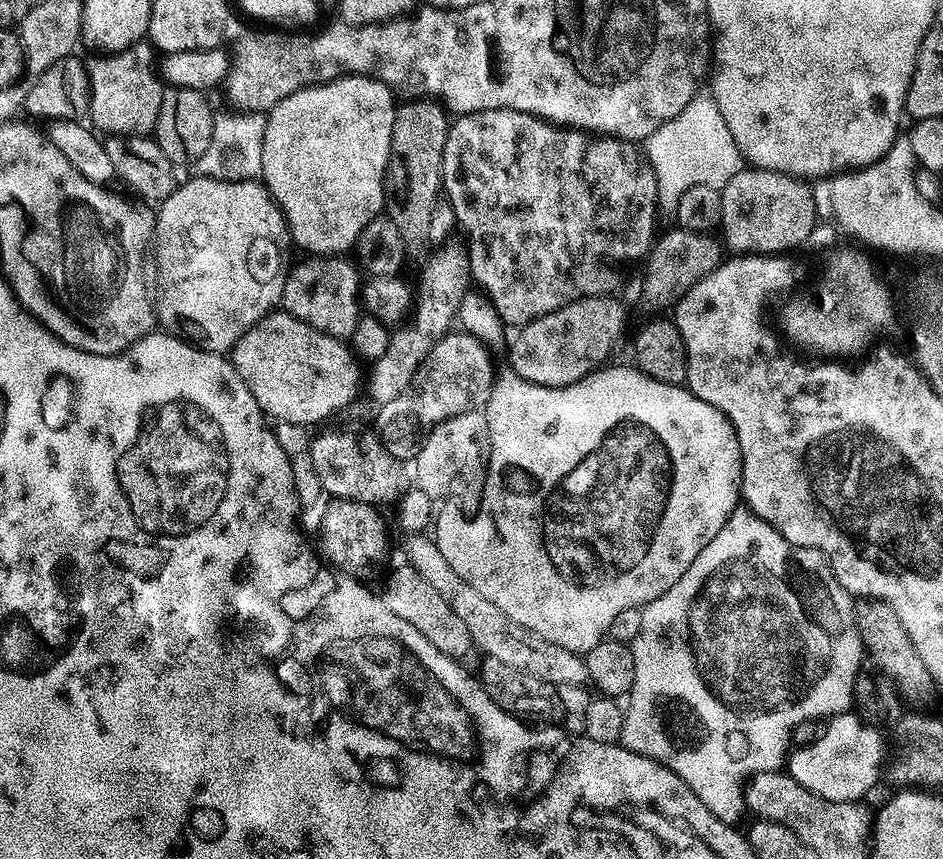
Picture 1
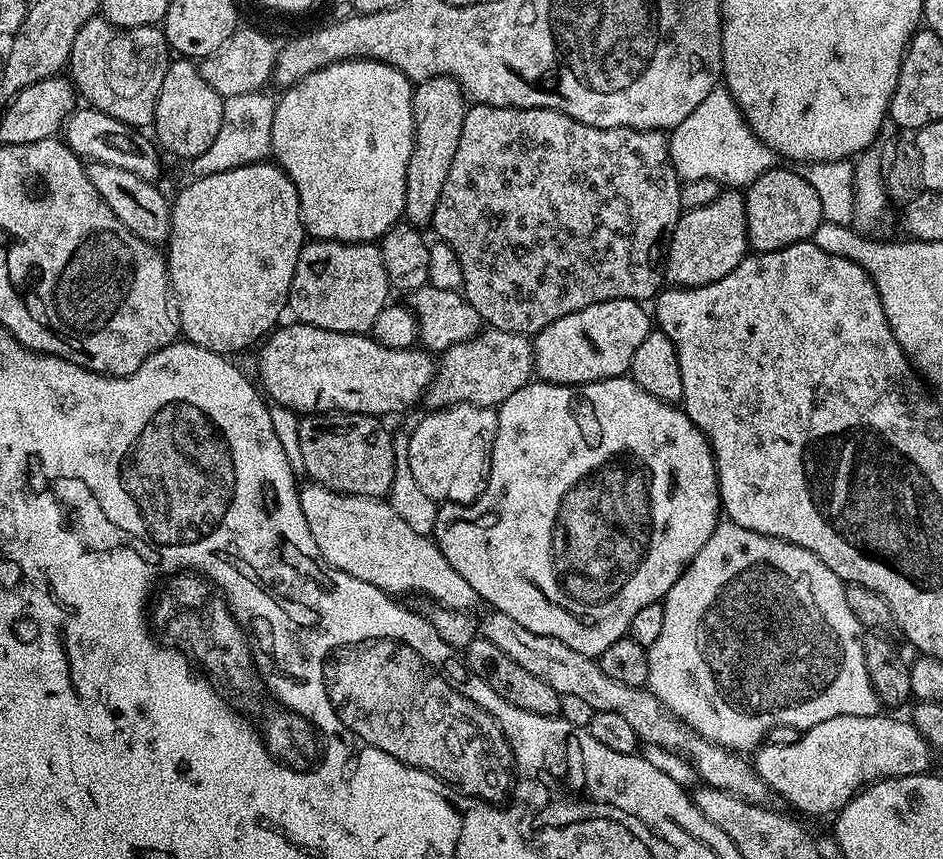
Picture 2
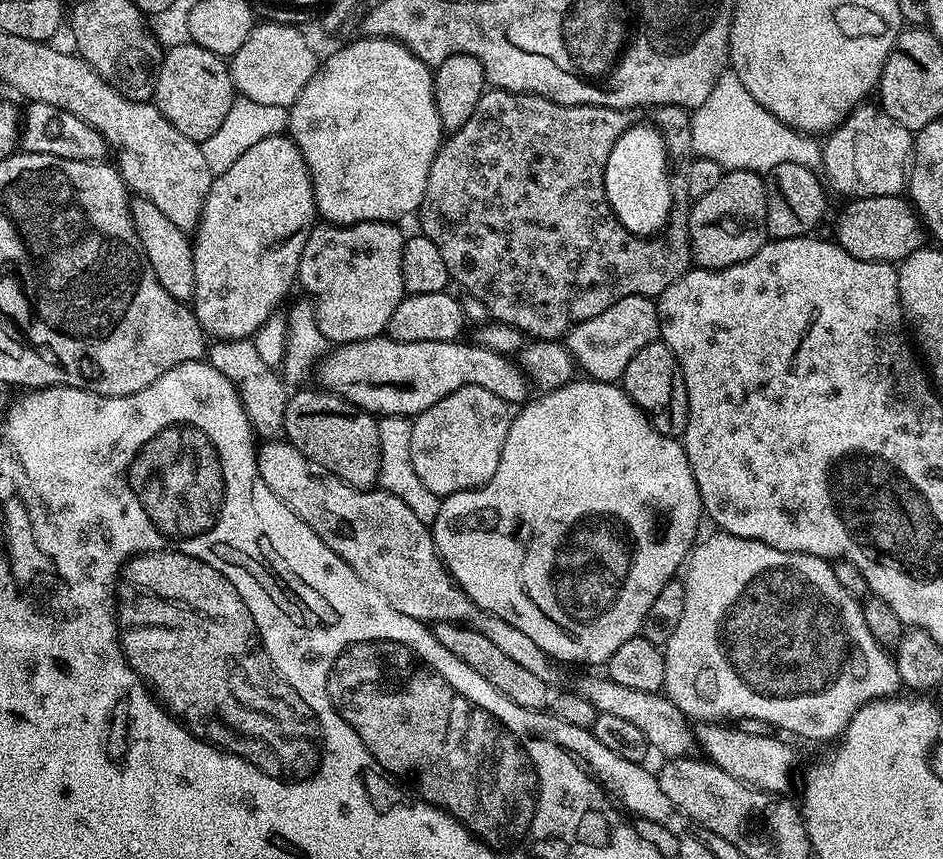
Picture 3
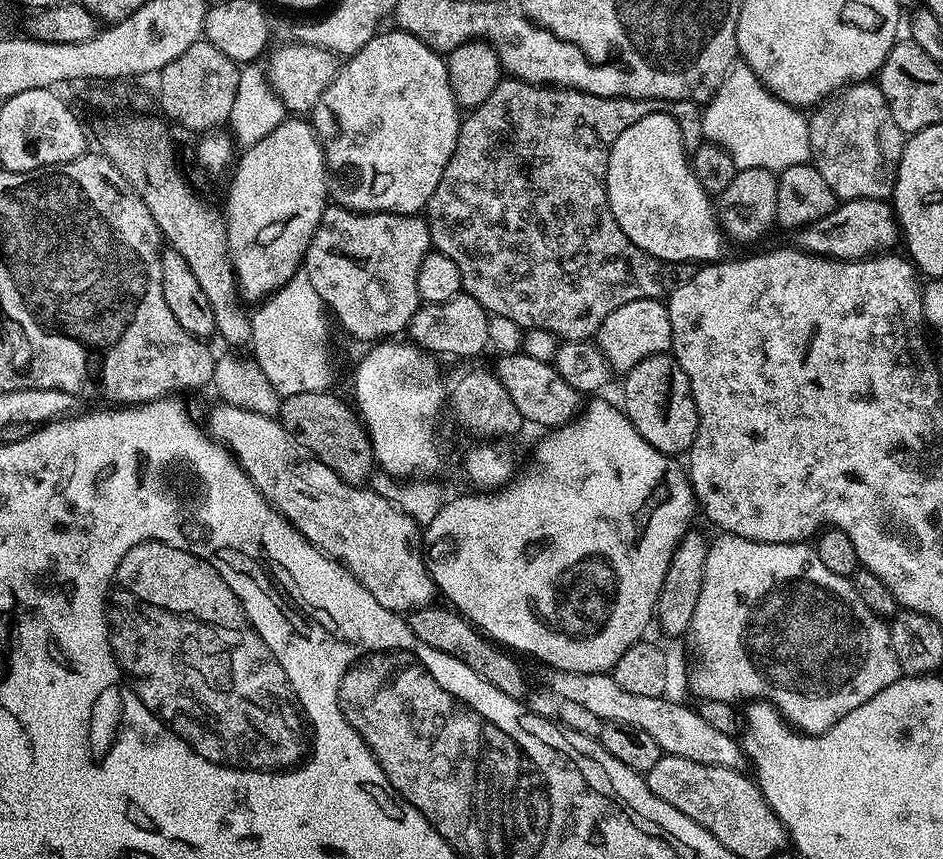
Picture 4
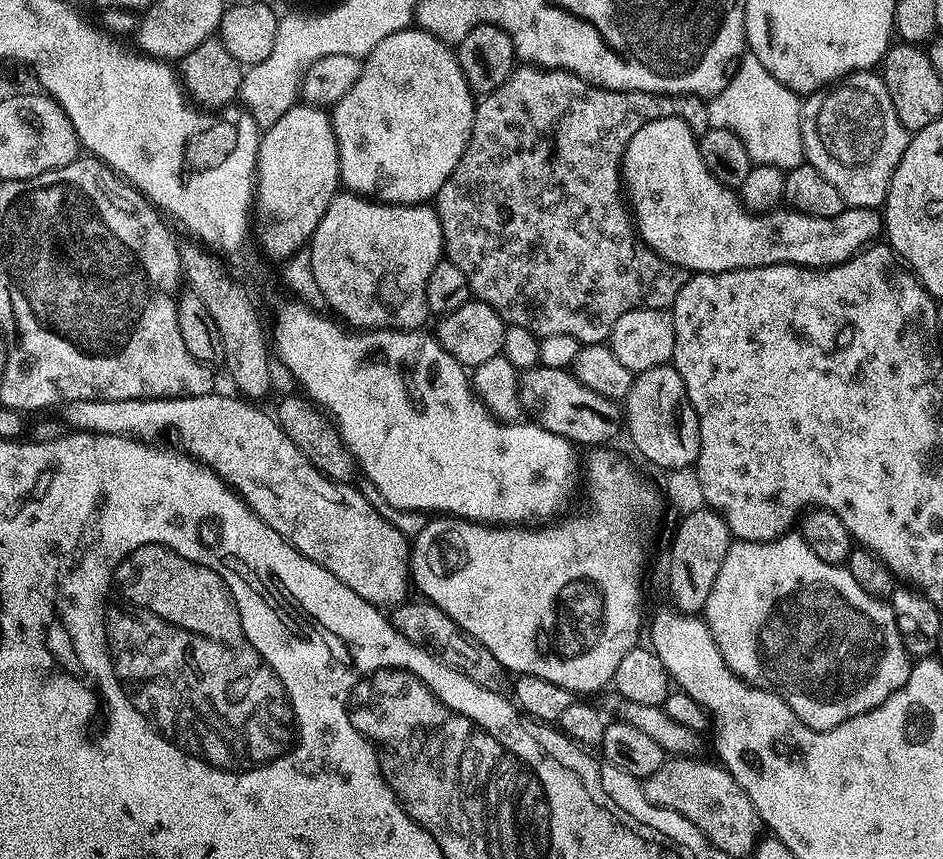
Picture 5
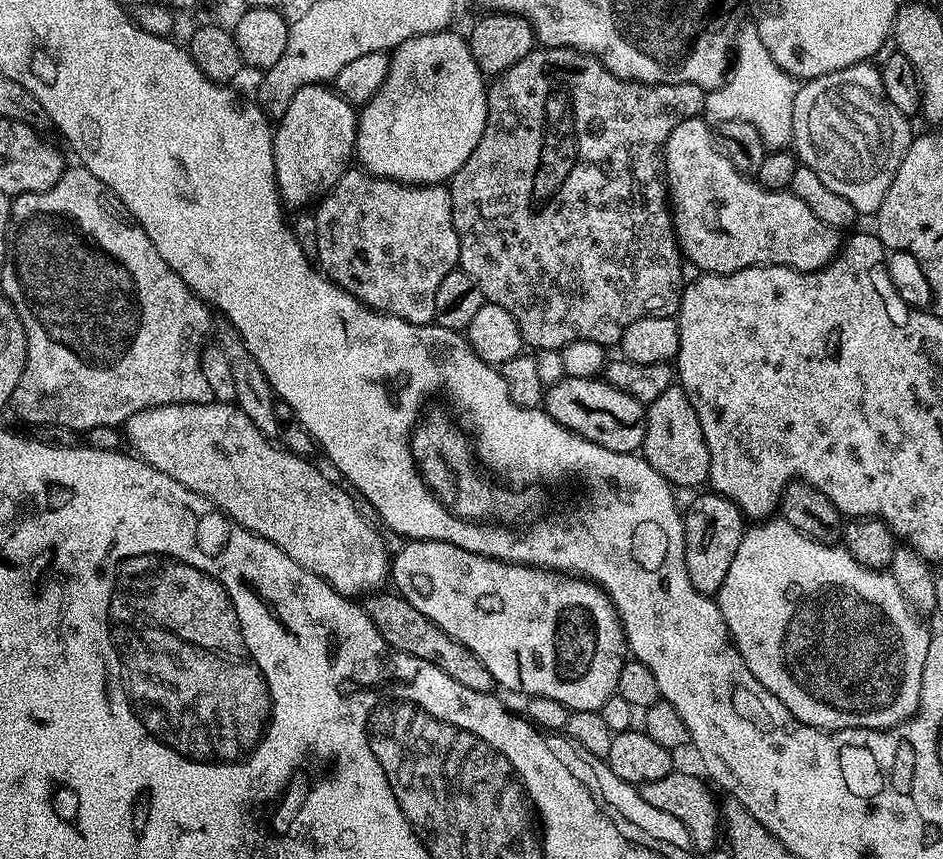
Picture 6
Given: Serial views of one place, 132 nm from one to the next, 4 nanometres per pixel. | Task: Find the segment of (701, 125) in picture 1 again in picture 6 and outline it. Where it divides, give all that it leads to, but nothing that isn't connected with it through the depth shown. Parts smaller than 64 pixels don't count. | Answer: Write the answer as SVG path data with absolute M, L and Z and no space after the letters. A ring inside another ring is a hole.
M755 30L737 31L734 37L734 63L723 84L707 93L704 112L709 121L741 120L750 122L762 134L769 149L780 150L792 143L794 98L797 81L770 58L770 50Z

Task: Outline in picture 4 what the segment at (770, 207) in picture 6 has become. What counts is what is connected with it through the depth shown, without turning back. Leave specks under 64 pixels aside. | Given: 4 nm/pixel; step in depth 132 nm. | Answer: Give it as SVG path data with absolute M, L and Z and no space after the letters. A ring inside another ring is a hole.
M646 114L634 126L626 126L608 152L606 186L610 210L618 226L622 226L622 234L654 258L669 265L687 260L716 262L722 256L722 230L713 201L694 178L690 156L684 148L686 141L670 114ZM846 200L826 218L808 225L803 229L802 247L805 252L815 252L817 256L829 255L833 260L866 260L893 251L896 243L901 243L900 221L888 200Z

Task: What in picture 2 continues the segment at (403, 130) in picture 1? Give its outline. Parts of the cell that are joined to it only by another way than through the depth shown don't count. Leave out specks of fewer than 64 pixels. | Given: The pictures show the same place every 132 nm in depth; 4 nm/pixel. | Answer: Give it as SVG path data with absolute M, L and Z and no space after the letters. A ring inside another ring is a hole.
M435 76L421 80L412 90L412 118L414 120L414 150L410 154L410 166L406 168L406 202L404 216L413 226L432 223L434 206L438 206L438 194L446 174L450 174L450 162L458 150L458 138L462 138L462 122L466 111L466 97L460 83L452 76Z

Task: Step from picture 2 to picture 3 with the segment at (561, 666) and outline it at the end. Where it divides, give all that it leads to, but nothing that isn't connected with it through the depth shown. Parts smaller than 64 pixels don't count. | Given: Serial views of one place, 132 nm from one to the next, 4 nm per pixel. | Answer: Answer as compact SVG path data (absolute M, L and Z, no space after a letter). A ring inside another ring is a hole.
M607 675L584 676L578 685L580 695L585 696L597 713L605 712L614 714L617 718L623 718L625 722L631 722L646 734L649 745L661 752L661 757L675 758L685 755L689 751L688 743L694 740L694 728L689 717L685 716L667 695L660 692L647 692L646 690L629 690L626 686L618 686L618 682L608 679Z

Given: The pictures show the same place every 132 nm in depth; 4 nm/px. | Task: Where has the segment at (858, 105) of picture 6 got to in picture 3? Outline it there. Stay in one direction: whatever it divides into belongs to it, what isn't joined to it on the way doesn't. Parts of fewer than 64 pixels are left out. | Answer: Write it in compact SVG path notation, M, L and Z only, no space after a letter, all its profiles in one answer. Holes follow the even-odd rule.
M865 102L855 108L838 128L827 133L822 147L823 173L828 174L838 191L845 192L845 197L898 196L905 191L914 147L913 133L894 122L875 103Z

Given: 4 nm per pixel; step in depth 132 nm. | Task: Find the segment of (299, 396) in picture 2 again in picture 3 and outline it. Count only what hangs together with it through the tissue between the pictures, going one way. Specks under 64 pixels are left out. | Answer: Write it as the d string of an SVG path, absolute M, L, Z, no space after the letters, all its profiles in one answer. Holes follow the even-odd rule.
M377 338L375 340L359 340L358 342L350 342L349 344L342 344L333 347L331 350L319 361L320 366L320 384L321 389L332 393L333 397L344 400L349 400L353 409L361 412L371 412L377 417L385 416L404 416L415 418L420 413L430 410L430 406L434 406L434 402L442 402L442 398L446 398L446 394L454 394L454 390L462 390L462 386L482 386L482 390L490 390L490 394L498 394L498 398L502 398L510 406L520 406L529 399L530 396L530 381L527 376L521 372L519 365L513 360L512 356L503 356L494 350L484 348L481 344L469 342L464 344L460 340L447 340L446 342L398 342L397 340L390 340L387 338Z

